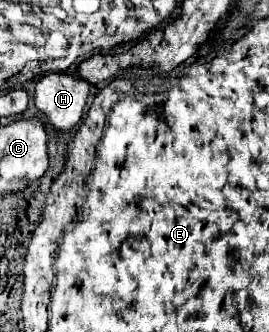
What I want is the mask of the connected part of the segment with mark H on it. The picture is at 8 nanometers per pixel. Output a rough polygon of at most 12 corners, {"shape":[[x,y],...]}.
{"shape":[[46,74],[36,84],[36,106],[56,130],[82,118],[90,82]]}

